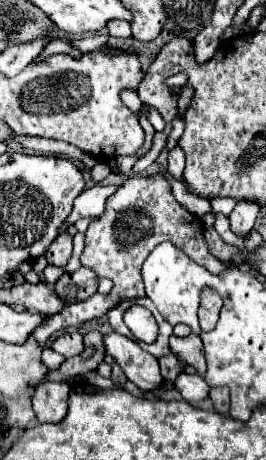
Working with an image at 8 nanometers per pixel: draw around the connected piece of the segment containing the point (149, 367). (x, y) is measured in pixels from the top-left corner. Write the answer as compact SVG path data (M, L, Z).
M113 332L105 336L105 346L107 346L107 354L115 358L115 362L123 368L125 376L139 390L149 392L163 386L163 376L159 372L157 358L141 350L137 342Z

